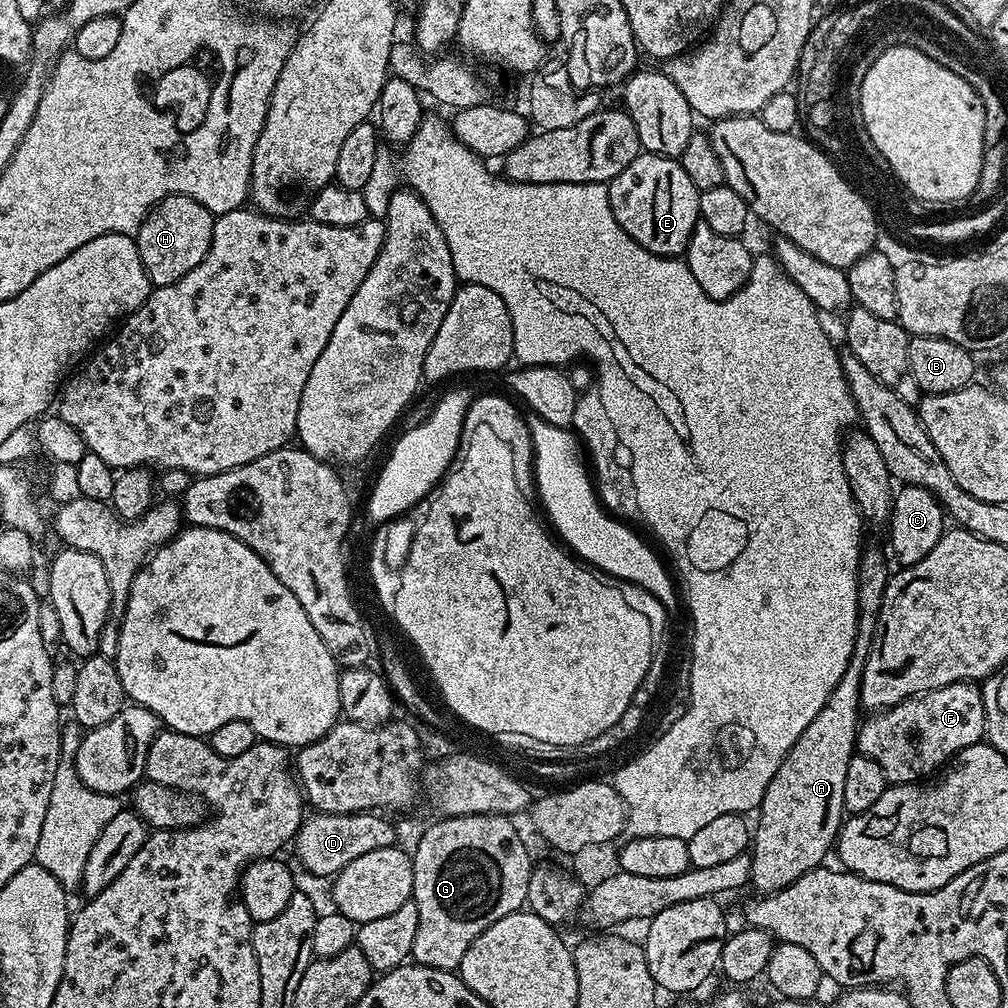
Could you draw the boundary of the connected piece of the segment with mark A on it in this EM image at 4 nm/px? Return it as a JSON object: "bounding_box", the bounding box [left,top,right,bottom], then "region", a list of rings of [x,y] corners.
{"bounding_box":[750,547,890,894],"region":[[[865,547],[860,554],[860,564],[856,568],[858,574],[858,622],[856,623],[854,648],[850,660],[847,662],[846,670],[838,685],[831,691],[827,698],[826,705],[818,712],[818,715],[798,742],[789,750],[782,766],[774,774],[770,785],[767,786],[766,794],[763,795],[763,802],[758,809],[758,824],[754,826],[754,833],[750,844],[750,855],[752,857],[751,885],[755,886],[756,892],[767,894],[777,892],[786,886],[793,884],[804,873],[819,867],[827,852],[835,845],[836,837],[840,832],[845,817],[845,786],[846,769],[849,760],[855,753],[856,731],[860,725],[860,698],[862,674],[865,670],[865,660],[869,656],[870,642],[873,641],[876,620],[879,618],[879,610],[882,607],[883,592],[887,588],[890,577],[888,570],[889,557],[880,548]]]}

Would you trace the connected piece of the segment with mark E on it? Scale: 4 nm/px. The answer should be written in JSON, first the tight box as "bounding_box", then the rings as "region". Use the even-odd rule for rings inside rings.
{"bounding_box":[607,151,701,258],"region":[[[641,151],[607,186],[610,210],[614,210],[618,226],[622,226],[638,246],[659,256],[680,258],[687,253],[690,234],[694,226],[701,223],[701,191],[690,182],[679,159]]]}

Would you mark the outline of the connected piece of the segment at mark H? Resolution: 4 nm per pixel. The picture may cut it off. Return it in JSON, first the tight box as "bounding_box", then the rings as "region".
{"bounding_box":[134,196,213,288],"region":[[[167,196],[161,200],[134,233],[140,261],[149,281],[155,287],[161,288],[190,274],[190,270],[194,270],[194,266],[198,266],[198,262],[206,258],[213,230],[213,214],[206,210],[206,206],[202,206],[202,202],[194,202],[194,198],[185,196]]]}

